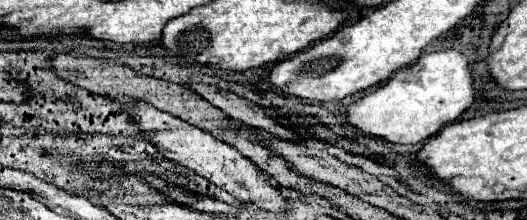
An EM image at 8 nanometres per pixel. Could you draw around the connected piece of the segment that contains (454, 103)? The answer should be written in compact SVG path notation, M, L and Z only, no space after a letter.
M446 49L446 51L436 51L436 53L424 53L414 65L396 71L374 93L368 93L356 99L346 109L346 115L348 115L348 125L360 129L362 133L370 137L380 137L390 143L410 145L410 143L420 143L436 135L442 129L442 125L454 123L472 103L474 103L474 79L470 75L470 67L466 65L466 57L454 49Z

